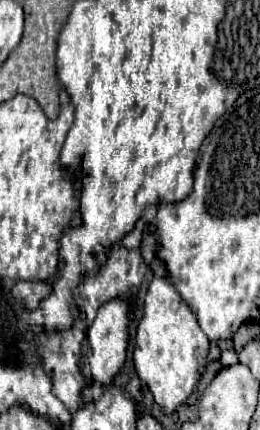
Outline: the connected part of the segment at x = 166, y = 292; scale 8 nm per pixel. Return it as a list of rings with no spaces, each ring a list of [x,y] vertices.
[[[154,278],[148,286],[142,318],[136,328],[136,348],[132,354],[140,380],[150,388],[156,404],[172,414],[188,400],[208,362],[208,338],[200,330],[196,316],[166,278]]]

